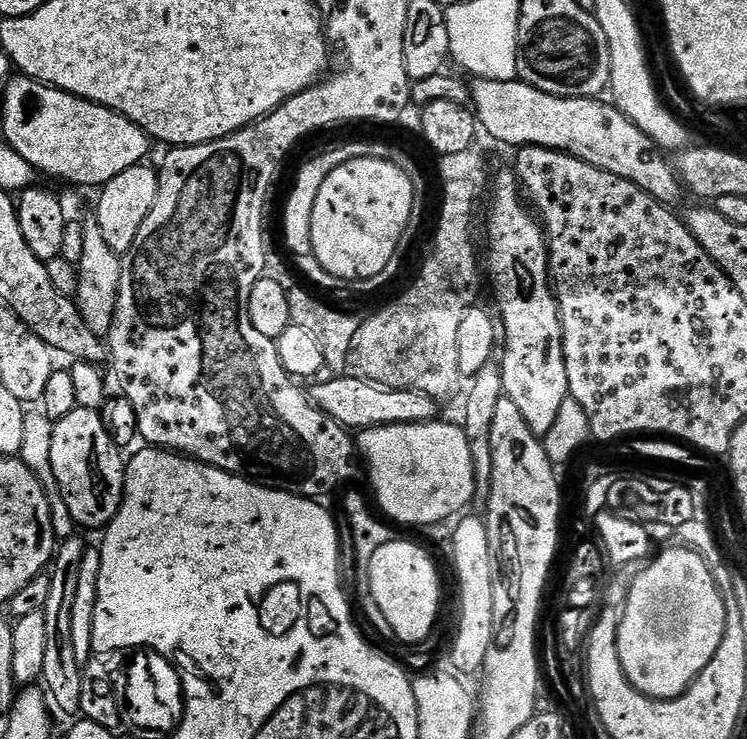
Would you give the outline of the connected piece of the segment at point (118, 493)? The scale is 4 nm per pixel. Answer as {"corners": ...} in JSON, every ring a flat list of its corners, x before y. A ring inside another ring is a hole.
{"corners":[[77,406,54,422,51,462,61,496,77,527,105,529,124,500,126,458,105,430,103,415]]}

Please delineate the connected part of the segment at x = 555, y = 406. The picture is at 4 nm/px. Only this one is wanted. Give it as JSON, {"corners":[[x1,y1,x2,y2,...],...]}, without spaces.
{"corners":[[512,170,498,173,496,181,492,184,492,201,488,204,488,268,492,271,492,288,496,291,496,304,500,307,498,320,502,325,502,352,504,348,504,357,499,357,498,363,502,370,504,395,510,402,514,402,514,406,518,406,518,410,522,410,522,418,526,418,526,426,530,426,530,430,534,430,536,436,543,438,547,436,550,426,554,426,554,422,558,418,558,410,562,410,562,402,570,399,568,395,568,379,566,378,564,343,562,342,562,322,560,321,560,308,556,304,556,294,550,279,548,237,545,236,544,229,539,219,534,215,533,209,526,203,525,197,522,195,520,181,516,179,516,173]]}

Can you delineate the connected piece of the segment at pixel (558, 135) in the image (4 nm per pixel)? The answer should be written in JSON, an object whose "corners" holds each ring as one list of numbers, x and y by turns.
{"corners":[[473,79,470,84,471,107,474,109,475,117,479,127,484,128,496,140,511,146,523,146,533,144,543,148,552,148,556,152,564,152,567,156,578,158,598,170,606,170,626,182,634,182,642,191,650,193,660,204,676,206,682,193,682,181,677,169,667,160,669,157,660,149,652,139,626,114,622,114,615,103,607,102,600,98,589,98,586,96,555,96,546,94,534,86,530,86,525,80,481,80]]}

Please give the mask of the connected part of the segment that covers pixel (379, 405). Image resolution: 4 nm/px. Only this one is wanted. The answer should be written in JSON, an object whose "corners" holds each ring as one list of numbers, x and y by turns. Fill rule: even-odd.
{"corners":[[336,374,328,379,332,380,321,379,321,384,311,389,310,399,320,411,349,430,377,428,387,424,428,424,441,415,441,405,436,397,418,390,387,388,347,374]]}

